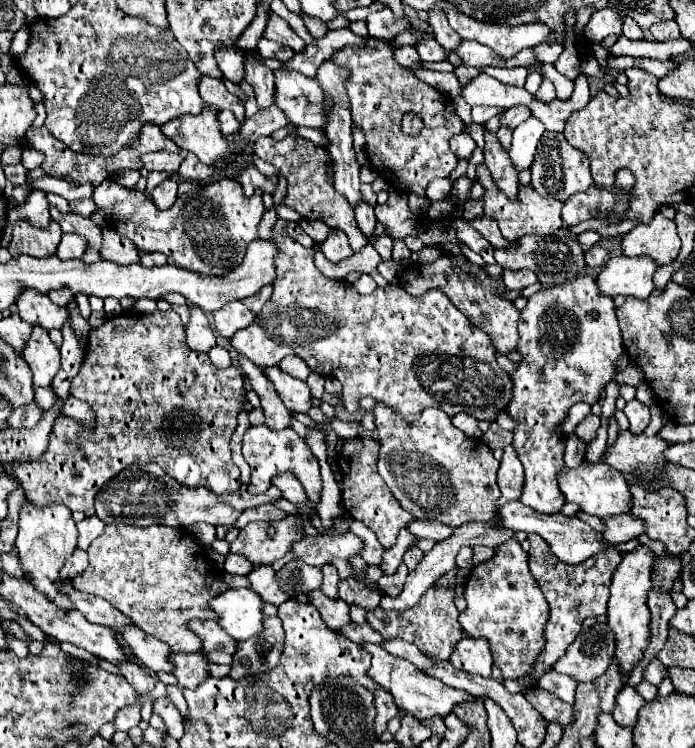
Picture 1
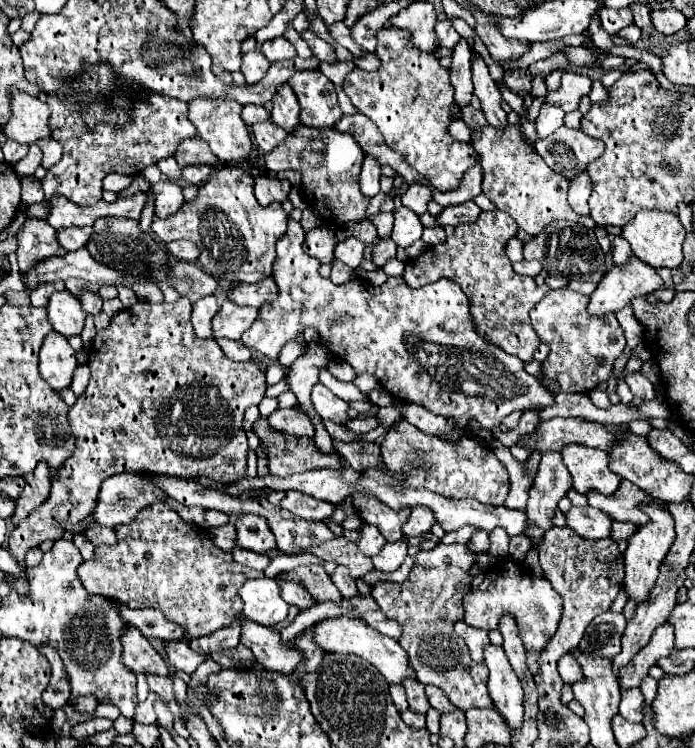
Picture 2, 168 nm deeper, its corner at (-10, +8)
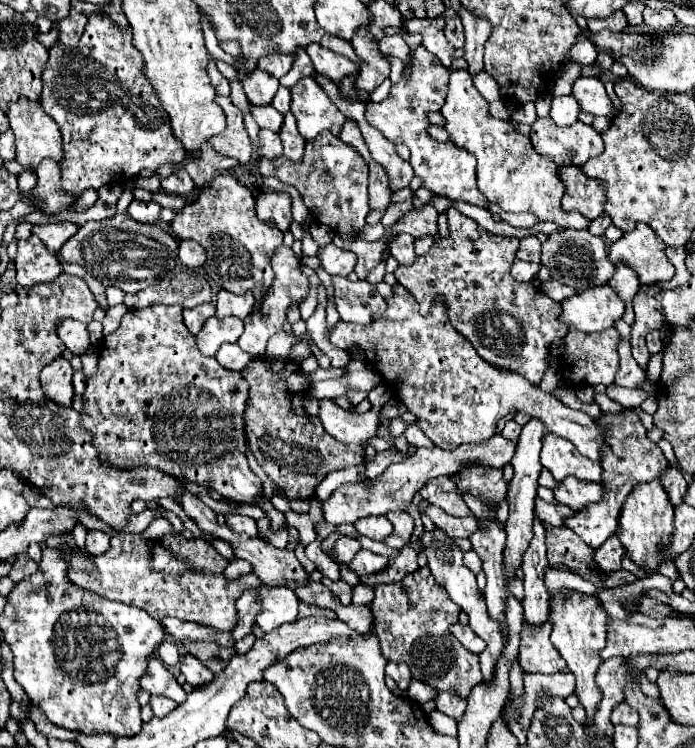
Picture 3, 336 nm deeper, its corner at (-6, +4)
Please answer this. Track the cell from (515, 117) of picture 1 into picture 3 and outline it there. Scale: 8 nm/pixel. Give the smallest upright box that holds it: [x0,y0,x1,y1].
[572,77,612,115]

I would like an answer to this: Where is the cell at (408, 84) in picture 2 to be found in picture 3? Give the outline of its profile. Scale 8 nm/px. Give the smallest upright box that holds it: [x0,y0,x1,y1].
[366,45,488,207]

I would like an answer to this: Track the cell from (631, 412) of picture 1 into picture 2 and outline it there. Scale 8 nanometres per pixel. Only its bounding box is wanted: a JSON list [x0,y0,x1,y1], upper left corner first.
[626,371,654,401]

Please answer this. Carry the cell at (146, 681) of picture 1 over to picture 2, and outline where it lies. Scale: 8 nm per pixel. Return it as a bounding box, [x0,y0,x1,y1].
[148,675,174,703]

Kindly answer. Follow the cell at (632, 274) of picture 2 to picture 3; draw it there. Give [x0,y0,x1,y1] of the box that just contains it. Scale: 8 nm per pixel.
[560,285,626,333]

